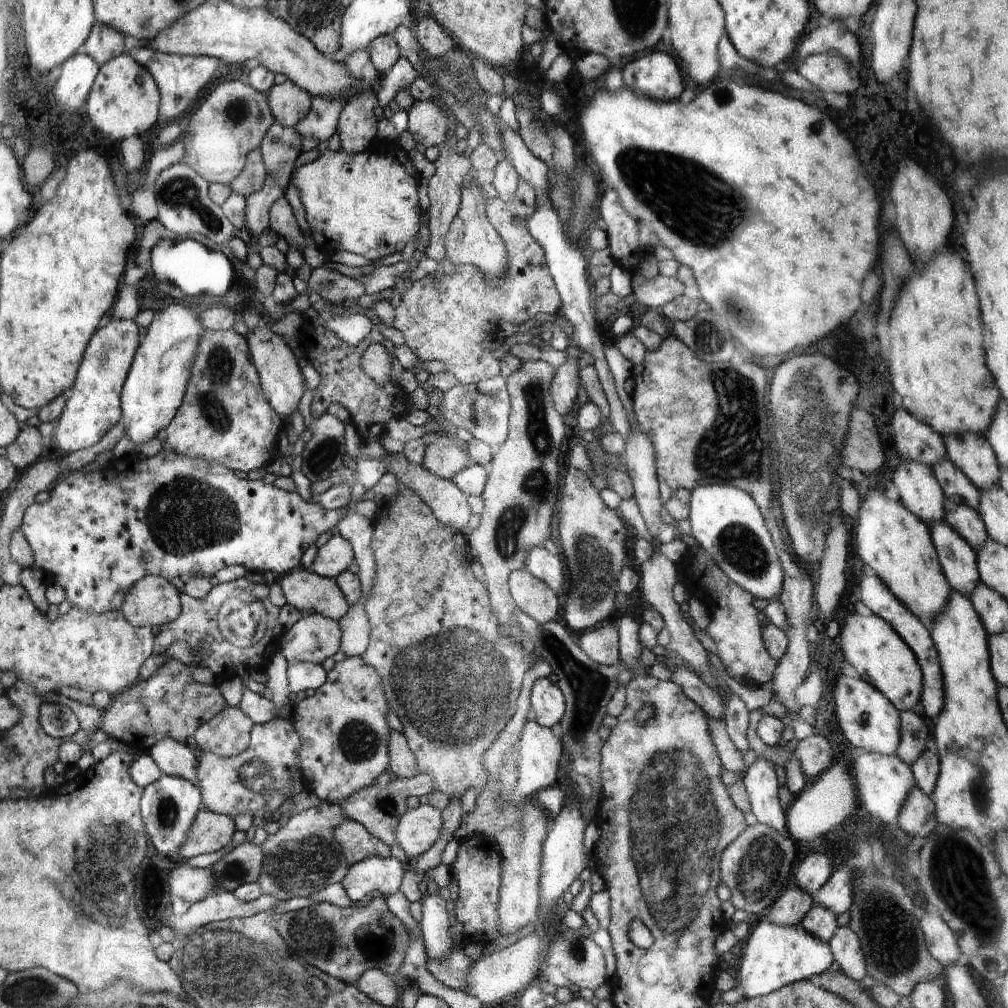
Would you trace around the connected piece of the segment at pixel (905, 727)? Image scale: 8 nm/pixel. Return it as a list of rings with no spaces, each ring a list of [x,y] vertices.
[[[902,711],[899,715],[901,741],[896,756],[910,767],[924,754],[926,740],[932,736],[932,732],[926,727],[924,717],[912,711]]]

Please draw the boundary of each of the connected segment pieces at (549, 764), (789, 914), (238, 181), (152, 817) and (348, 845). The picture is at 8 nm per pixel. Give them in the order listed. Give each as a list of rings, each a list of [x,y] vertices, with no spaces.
[[[526,721],[519,742],[519,775],[512,792],[512,805],[525,802],[525,798],[536,796],[538,792],[559,783],[560,760],[563,755],[561,738],[552,729],[541,727],[536,721]]]
[[[790,884],[767,911],[766,916],[770,922],[778,926],[800,925],[814,903],[814,898],[806,891]]]
[[[259,148],[252,149],[247,154],[246,164],[242,172],[229,185],[234,192],[248,198],[262,188],[267,175],[261,150]]]
[[[162,774],[156,782],[145,786],[144,790],[141,808],[151,851],[178,856],[196,815],[203,808],[200,789],[186,779]]]
[[[351,818],[335,828],[335,840],[339,842],[349,866],[370,857],[392,856],[387,844],[372,836],[365,826]]]

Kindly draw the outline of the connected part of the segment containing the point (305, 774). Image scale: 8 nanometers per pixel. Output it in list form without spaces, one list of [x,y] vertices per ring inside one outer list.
[[[361,656],[345,657],[341,661],[338,661],[334,667],[327,672],[326,682],[316,690],[315,695],[306,697],[301,702],[293,704],[291,719],[293,721],[293,727],[301,738],[301,782],[304,785],[304,789],[314,792],[322,801],[341,805],[343,802],[346,802],[346,799],[352,793],[358,792],[376,783],[376,778],[378,778],[382,772],[389,770],[389,736],[392,730],[386,721],[386,715],[389,711],[389,704],[385,697],[380,675],[374,667],[368,666]]]

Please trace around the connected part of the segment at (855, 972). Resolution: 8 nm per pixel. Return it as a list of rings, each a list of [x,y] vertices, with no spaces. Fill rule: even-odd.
[[[848,925],[837,927],[830,942],[827,943],[830,945],[834,960],[838,962],[841,970],[852,980],[862,982],[868,972],[865,954],[856,933],[852,932]]]

